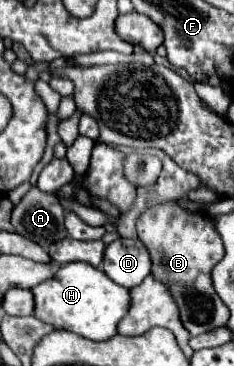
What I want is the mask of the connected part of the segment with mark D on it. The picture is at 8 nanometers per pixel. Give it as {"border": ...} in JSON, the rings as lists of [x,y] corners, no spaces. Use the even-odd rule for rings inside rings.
{"border":[[[117,239],[107,245],[103,271],[117,285],[137,287],[151,273],[151,257],[139,239]]]}

